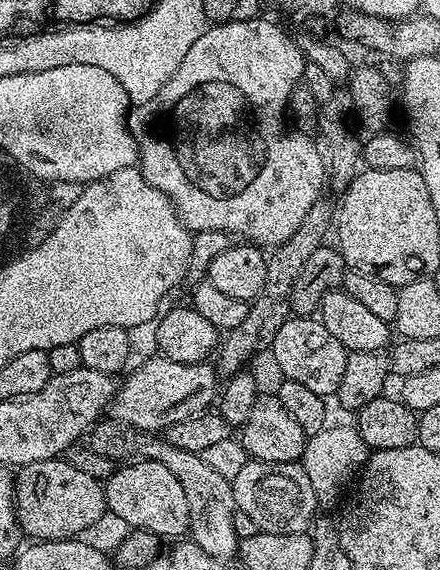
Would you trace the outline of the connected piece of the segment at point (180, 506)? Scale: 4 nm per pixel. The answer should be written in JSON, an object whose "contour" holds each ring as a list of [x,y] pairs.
{"contour":[[[134,460],[114,469],[110,478],[104,479],[105,505],[110,515],[126,522],[133,530],[147,530],[162,539],[177,540],[188,531],[189,509],[183,484],[175,480],[171,468],[163,468],[158,462]]]}

